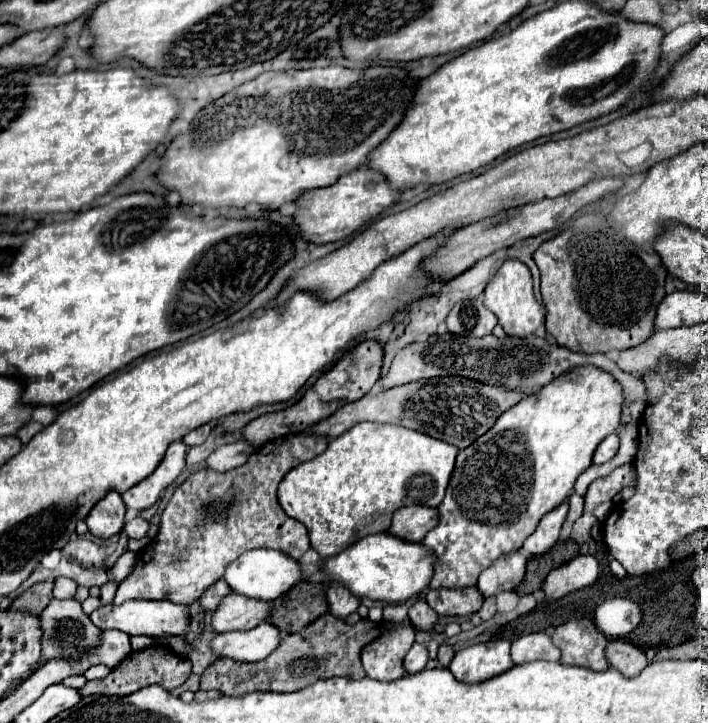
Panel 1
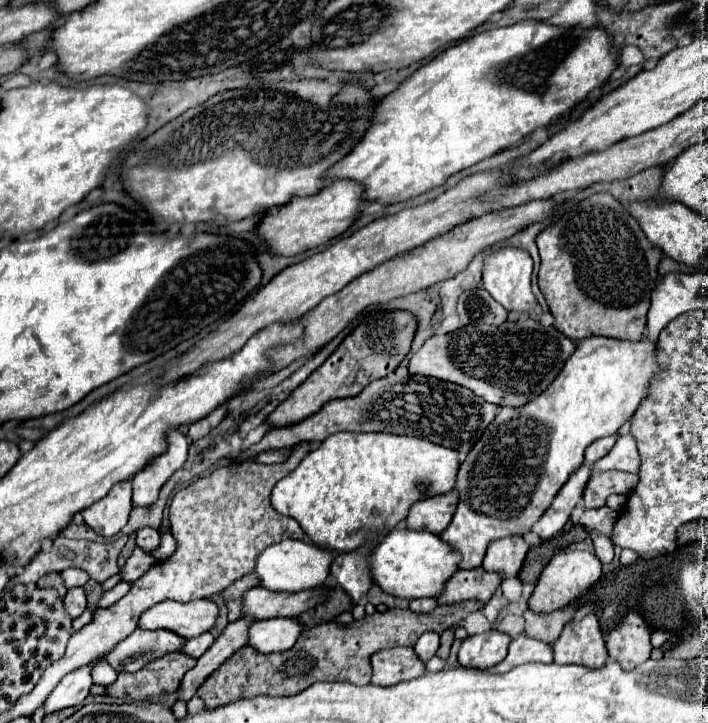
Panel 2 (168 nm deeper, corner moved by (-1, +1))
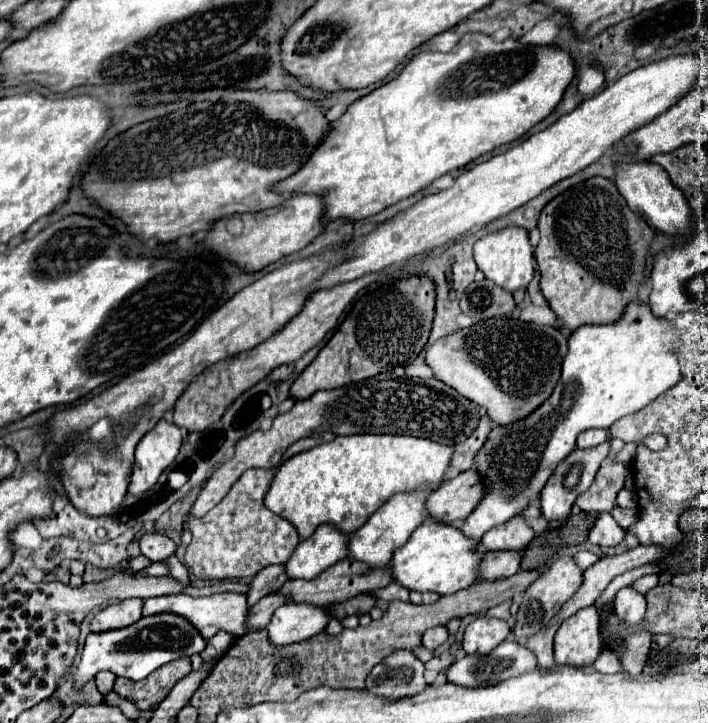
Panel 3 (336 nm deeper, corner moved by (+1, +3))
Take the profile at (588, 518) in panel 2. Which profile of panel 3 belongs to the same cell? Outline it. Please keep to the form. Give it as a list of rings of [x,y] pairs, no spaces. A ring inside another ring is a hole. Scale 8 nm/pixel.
[[[601,513],[595,519],[595,525],[589,531],[589,541],[601,547],[613,547],[619,545],[625,537],[625,531],[615,523],[611,513]]]

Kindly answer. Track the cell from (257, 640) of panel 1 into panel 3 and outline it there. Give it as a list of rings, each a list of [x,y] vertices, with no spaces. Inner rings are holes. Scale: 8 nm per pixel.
[[[287,603],[273,613],[267,625],[267,633],[269,633],[269,641],[281,647],[317,635],[319,631],[325,629],[327,623],[329,623],[329,615],[325,609],[307,607],[301,603],[299,605]]]

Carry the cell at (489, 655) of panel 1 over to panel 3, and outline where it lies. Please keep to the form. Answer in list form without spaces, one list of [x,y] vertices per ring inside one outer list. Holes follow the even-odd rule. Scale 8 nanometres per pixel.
[[[479,615],[473,623],[467,625],[461,647],[467,655],[487,655],[499,643],[503,643],[509,633],[511,629],[507,627],[505,621]]]

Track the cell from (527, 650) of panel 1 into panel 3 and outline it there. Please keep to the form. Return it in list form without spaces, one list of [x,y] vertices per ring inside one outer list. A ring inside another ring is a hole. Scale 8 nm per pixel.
[[[505,639],[489,655],[463,655],[447,671],[447,681],[463,687],[481,687],[505,681],[537,667],[537,657],[525,645]]]

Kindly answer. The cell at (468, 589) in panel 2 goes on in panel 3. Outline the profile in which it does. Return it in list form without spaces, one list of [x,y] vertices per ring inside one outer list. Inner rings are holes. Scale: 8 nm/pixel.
[[[513,551],[485,553],[479,565],[477,581],[497,581],[511,577],[519,571],[519,563],[521,563],[521,553],[513,553]]]

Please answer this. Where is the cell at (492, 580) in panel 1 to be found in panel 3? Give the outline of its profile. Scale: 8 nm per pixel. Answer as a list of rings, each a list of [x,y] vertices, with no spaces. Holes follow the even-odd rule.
[[[517,515],[515,519],[509,519],[509,523],[487,531],[481,539],[481,545],[485,551],[523,551],[533,537],[533,529],[525,525],[521,515]]]

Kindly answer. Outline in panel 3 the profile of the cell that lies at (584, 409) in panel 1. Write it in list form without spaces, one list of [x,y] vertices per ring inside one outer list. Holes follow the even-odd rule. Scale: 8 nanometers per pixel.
[[[629,303],[625,309],[625,315],[621,321],[611,325],[583,325],[575,329],[569,337],[569,351],[563,359],[563,371],[561,379],[555,385],[549,399],[537,407],[533,413],[529,413],[523,419],[517,419],[509,425],[495,425],[485,441],[485,445],[475,455],[473,469],[479,473],[481,483],[485,487],[483,499],[479,505],[469,513],[469,517],[459,527],[463,535],[473,539],[475,543],[481,541],[483,533],[489,529],[513,519],[523,509],[535,501],[549,477],[553,475],[555,467],[575,449],[575,441],[579,433],[601,427],[609,429],[617,419],[623,419],[627,415],[633,415],[641,411],[645,405],[649,405],[657,395],[673,387],[681,379],[681,371],[677,365],[677,347],[681,345],[681,339],[675,331],[675,327],[667,319],[659,319],[651,313],[647,303]]]

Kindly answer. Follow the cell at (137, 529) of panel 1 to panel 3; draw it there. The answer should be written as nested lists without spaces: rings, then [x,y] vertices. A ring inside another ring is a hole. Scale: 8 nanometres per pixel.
[[[145,533],[139,539],[139,547],[141,547],[141,553],[151,561],[163,561],[177,549],[175,543],[163,533],[149,533],[149,535]]]

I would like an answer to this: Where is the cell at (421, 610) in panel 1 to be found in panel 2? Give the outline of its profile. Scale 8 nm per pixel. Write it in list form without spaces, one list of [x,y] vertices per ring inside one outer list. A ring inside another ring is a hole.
[[[423,597],[423,599],[413,599],[411,601],[411,609],[415,613],[431,613],[437,607],[437,599],[435,597]]]

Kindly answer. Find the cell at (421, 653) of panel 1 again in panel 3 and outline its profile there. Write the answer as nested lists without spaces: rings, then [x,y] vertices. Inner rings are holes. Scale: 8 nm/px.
[[[431,627],[429,631],[423,633],[423,647],[427,649],[437,649],[439,645],[443,645],[447,641],[449,633],[447,633],[447,627]]]

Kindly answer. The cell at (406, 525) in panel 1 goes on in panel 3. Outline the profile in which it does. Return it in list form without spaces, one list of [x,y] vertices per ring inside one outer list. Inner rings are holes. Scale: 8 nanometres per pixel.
[[[469,469],[459,473],[455,479],[443,481],[441,487],[427,497],[425,509],[435,521],[445,525],[457,525],[469,515],[469,511],[473,511],[481,495],[483,483],[477,471]]]

